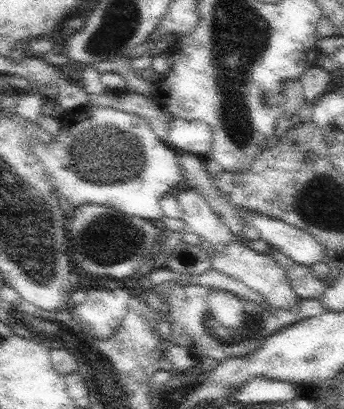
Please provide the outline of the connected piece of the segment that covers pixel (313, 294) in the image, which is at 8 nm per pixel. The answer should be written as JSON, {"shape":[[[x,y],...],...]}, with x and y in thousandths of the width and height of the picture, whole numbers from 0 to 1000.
{"shape":[[[799,604],[782,606],[782,621],[799,628],[799,636],[811,638],[811,645],[828,658],[834,680],[869,729],[930,731],[939,726],[951,709],[951,692],[916,675],[907,650],[863,645]]]}

